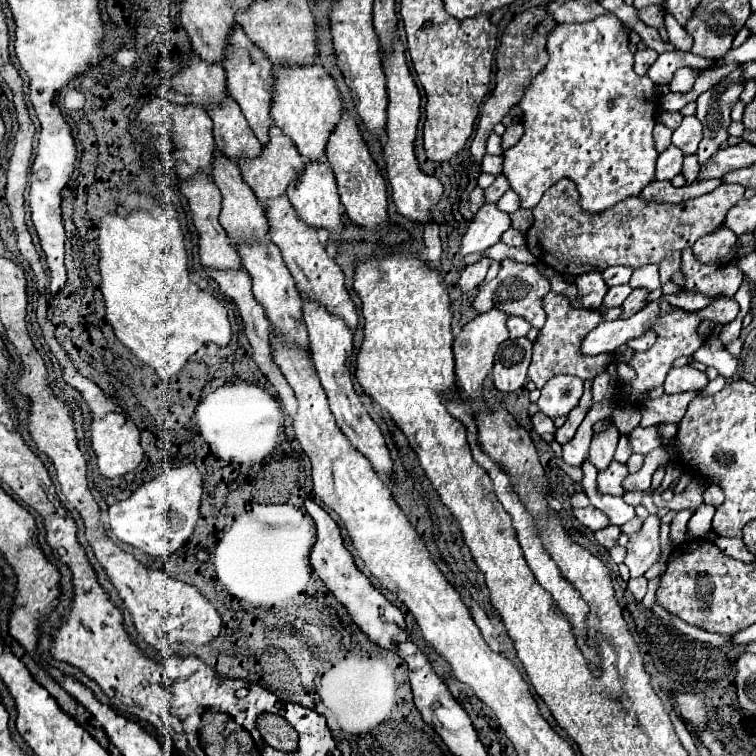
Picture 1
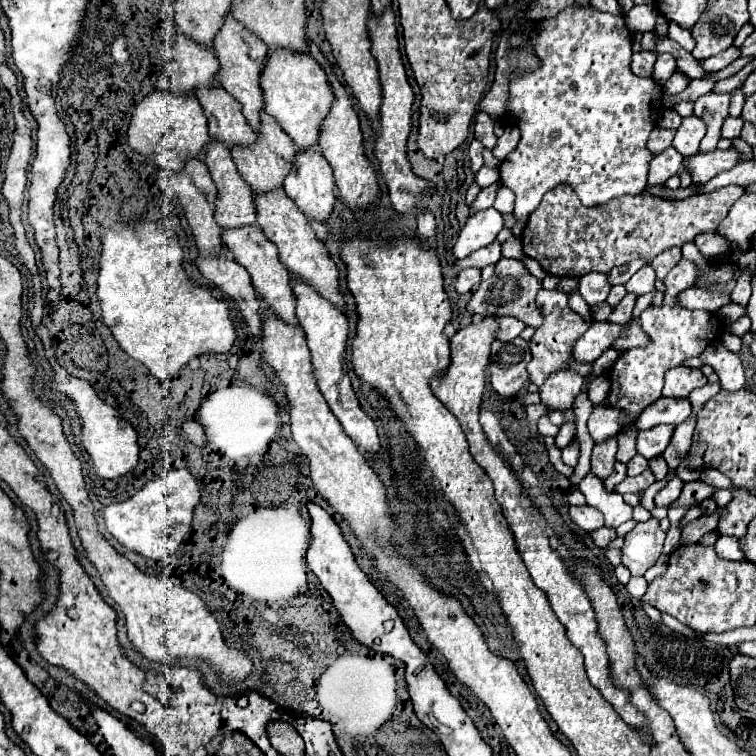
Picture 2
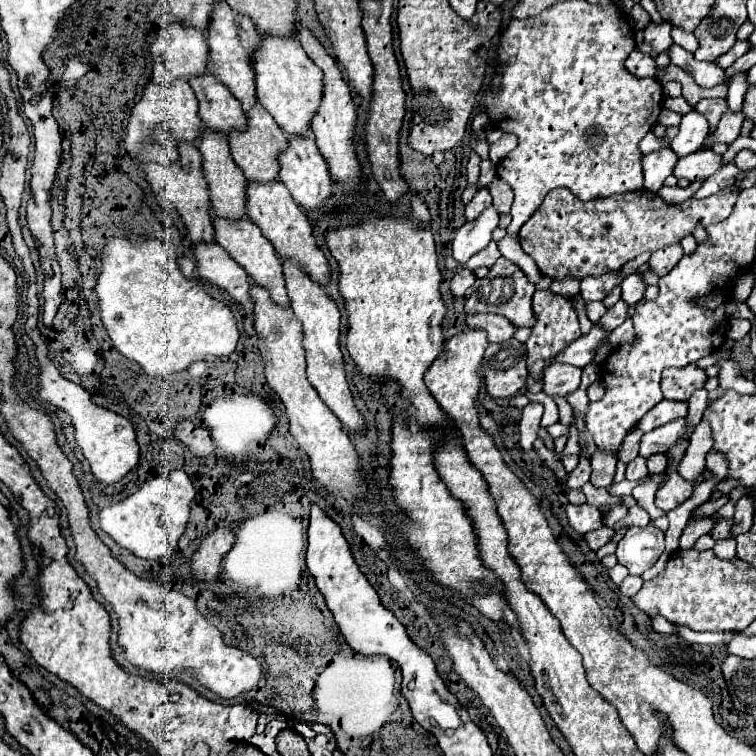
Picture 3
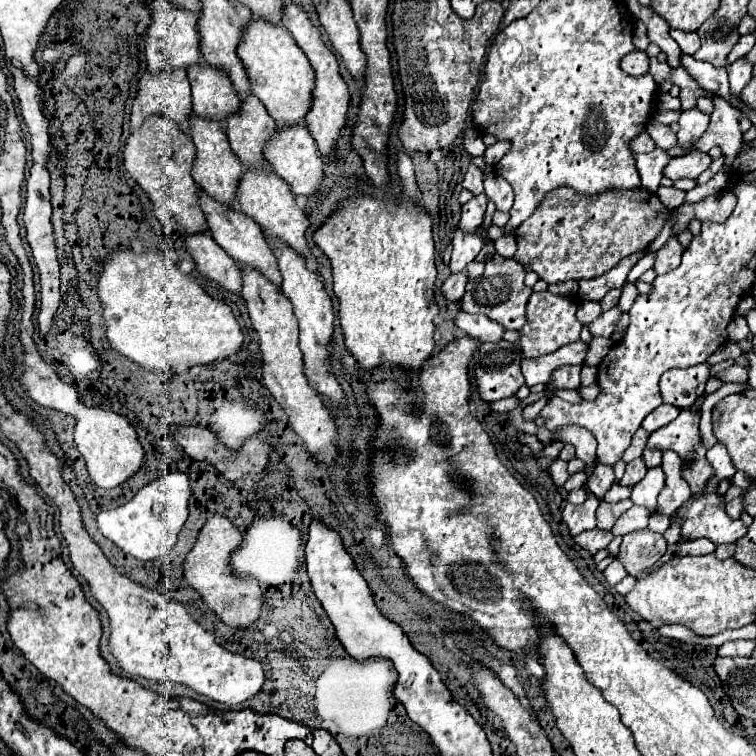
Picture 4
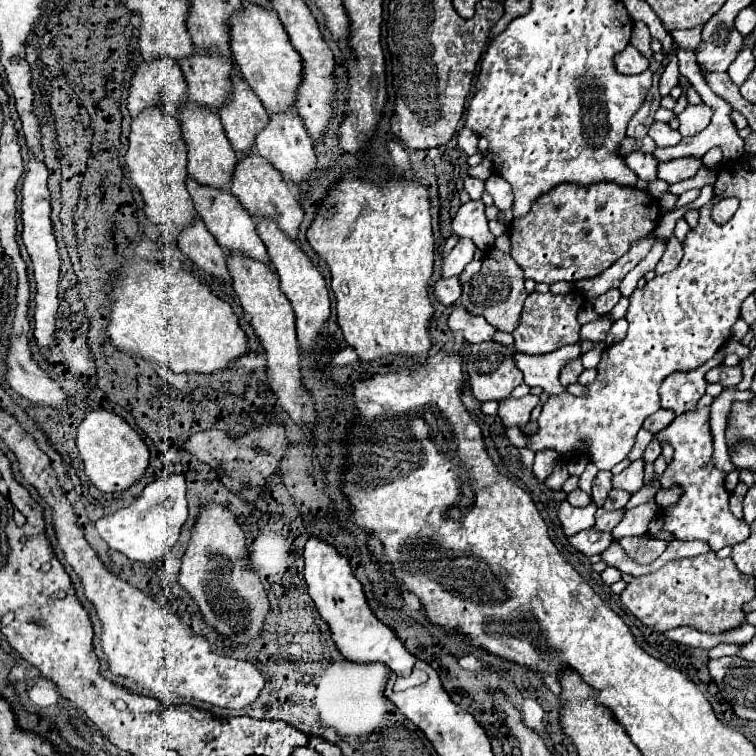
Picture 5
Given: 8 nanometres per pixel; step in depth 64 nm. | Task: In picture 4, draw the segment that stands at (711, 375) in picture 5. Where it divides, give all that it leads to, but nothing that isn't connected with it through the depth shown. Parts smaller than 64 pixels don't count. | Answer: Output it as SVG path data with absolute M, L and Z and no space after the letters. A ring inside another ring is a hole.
M738 364L726 368L724 372L720 372L720 374L716 374L716 376L718 376L722 382L738 382L738 384L748 382L748 370L742 368L742 366L738 366Z

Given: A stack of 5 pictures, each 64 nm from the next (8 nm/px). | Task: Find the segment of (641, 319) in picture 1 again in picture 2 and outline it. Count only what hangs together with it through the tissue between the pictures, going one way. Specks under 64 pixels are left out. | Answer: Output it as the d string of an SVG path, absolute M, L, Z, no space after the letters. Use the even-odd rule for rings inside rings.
M592 322L592 328L576 342L574 356L580 362L592 362L602 356L608 348L614 346L614 342L628 332L626 324L612 324L612 322Z

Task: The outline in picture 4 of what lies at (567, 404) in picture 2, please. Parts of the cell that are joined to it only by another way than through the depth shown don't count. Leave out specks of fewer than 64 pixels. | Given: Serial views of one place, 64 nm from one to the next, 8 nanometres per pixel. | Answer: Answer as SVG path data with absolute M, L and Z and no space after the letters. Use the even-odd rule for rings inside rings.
M560 366L552 372L550 390L576 390L580 386L580 366Z

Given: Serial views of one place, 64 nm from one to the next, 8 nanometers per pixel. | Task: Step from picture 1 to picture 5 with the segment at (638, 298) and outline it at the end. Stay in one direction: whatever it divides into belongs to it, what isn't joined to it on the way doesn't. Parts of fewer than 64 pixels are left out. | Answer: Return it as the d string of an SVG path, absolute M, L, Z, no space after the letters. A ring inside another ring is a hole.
M606 314L606 316L600 316L598 320L594 322L588 322L582 326L580 330L580 340L592 340L592 342L598 342L598 340L604 340L608 330L612 326L612 318Z

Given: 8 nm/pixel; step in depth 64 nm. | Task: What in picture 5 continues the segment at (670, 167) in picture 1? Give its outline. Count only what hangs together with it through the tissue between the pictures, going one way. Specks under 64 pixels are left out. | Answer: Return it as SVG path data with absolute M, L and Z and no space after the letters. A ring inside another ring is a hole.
M632 152L626 156L626 164L638 174L640 180L644 180L646 184L650 182L656 182L658 176L658 160L652 156L652 154L644 154L644 152Z

